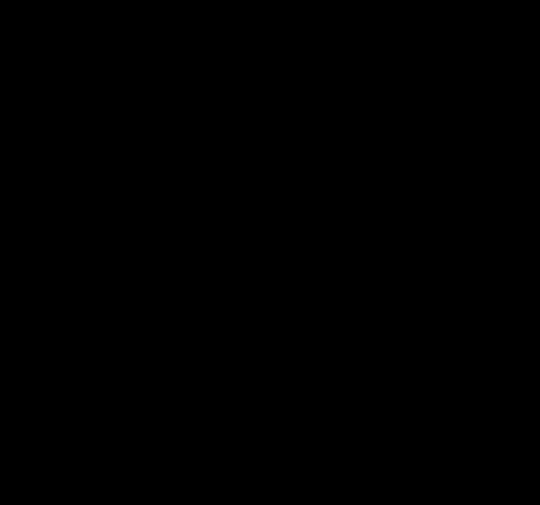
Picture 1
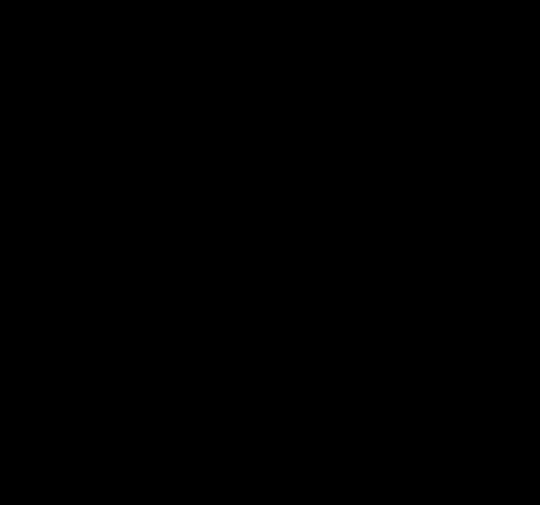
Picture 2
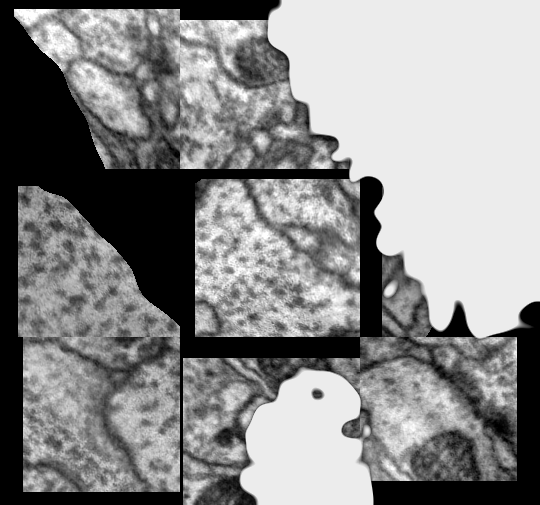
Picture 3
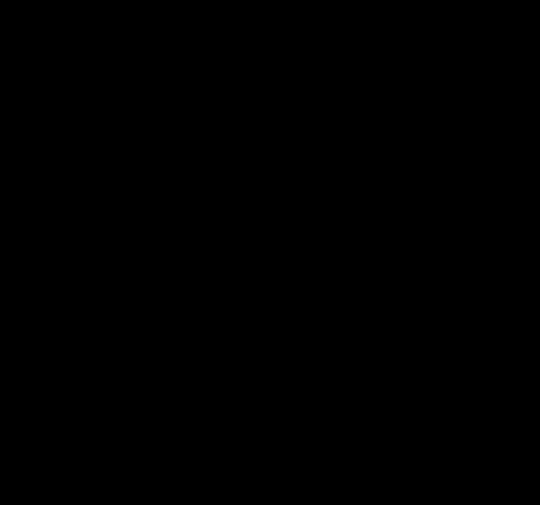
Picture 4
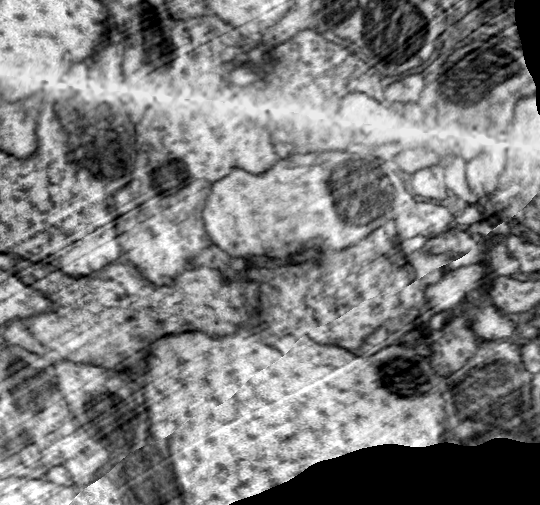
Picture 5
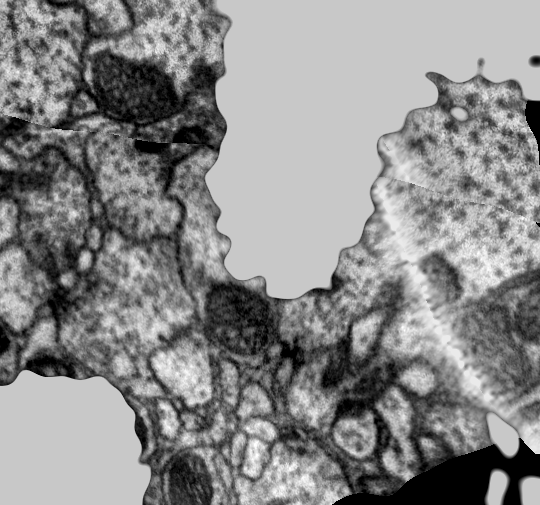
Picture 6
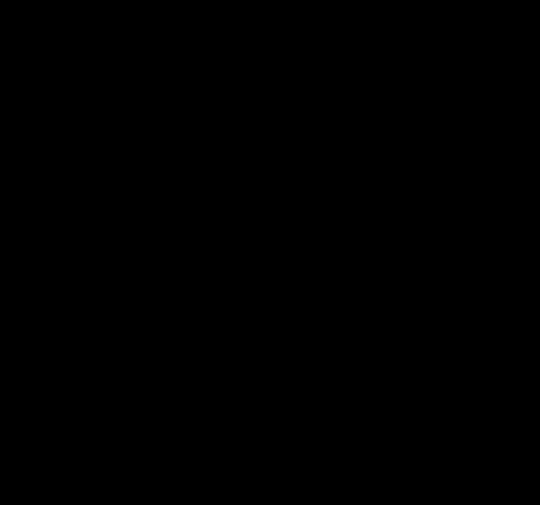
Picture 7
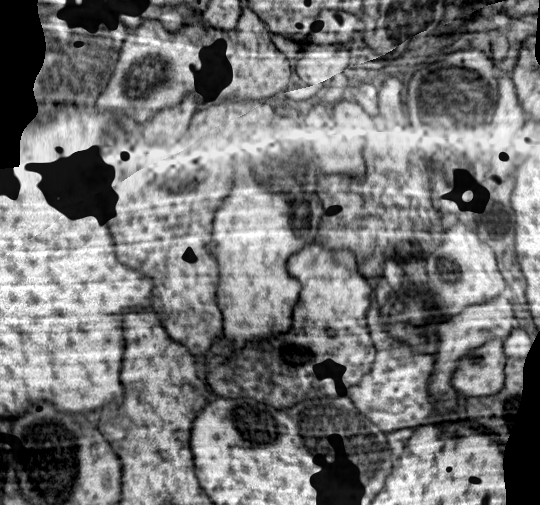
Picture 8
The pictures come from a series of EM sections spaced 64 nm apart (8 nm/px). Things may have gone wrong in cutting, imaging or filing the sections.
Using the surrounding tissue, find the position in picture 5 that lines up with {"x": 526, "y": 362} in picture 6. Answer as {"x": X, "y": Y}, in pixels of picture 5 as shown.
{"x": 505, "y": 421}

